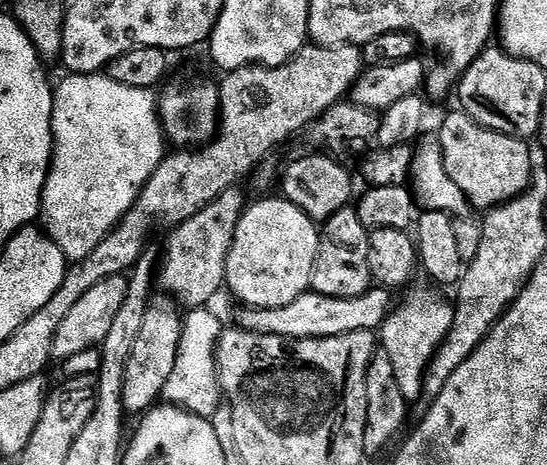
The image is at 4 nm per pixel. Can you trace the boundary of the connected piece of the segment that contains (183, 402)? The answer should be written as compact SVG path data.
M211 307L193 309L182 318L183 334L180 346L177 347L176 366L162 394L164 402L208 419L213 417L225 401L223 388L219 385L219 365L215 362L215 352L219 350L219 340L225 332L225 324L213 310Z

